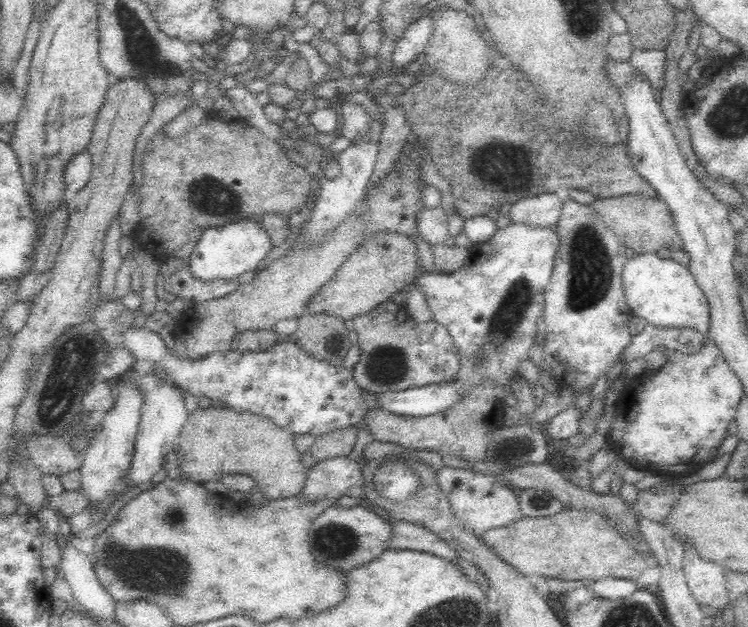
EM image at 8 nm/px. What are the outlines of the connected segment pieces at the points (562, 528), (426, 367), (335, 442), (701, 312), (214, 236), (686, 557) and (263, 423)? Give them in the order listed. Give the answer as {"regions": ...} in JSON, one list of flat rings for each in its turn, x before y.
{"regions":[[[562,509,556,514,548,516,520,516,514,522,504,526,488,528,480,536,480,539,490,547,490,550,498,555,498,558,514,567,521,575,533,578,561,578,562,580,577,580,594,576,594,578,627,578,637,581,645,569,658,566,655,557,642,557,638,551,634,551,616,531,600,515,588,511]],[[392,299,381,302,364,314,351,317,359,337,361,357,355,364,354,378,369,393,406,390,431,384,452,383,459,375,459,350,446,326,436,320,416,324,403,304]],[[344,427,317,437,309,452,316,459,316,462,323,460,347,457,354,444,356,444,357,430]],[[650,251,648,253,636,252,632,258,628,258,628,260,626,258,621,276,622,289,624,289,628,306,633,315,645,318,647,322,662,327,696,327,706,338,709,336,711,319,709,302,687,266,682,266,680,262,676,262,672,258,658,258,656,253]],[[240,220,205,230,187,262,198,278,234,278,255,271,273,246,276,244,262,222]],[[692,545,683,546,682,570,691,595,699,604,710,609,728,610,730,596,726,589,726,571,716,563,703,561]],[[232,406,214,408,199,407,192,411,180,432,178,432,177,444,183,456,181,472,189,480,204,483,216,480,218,472,238,472,247,474,254,482,254,488,262,494,266,500,288,498,300,495,307,482,306,469,300,461,301,452,295,447,293,433,265,416,254,414,246,410,236,409]]]}

